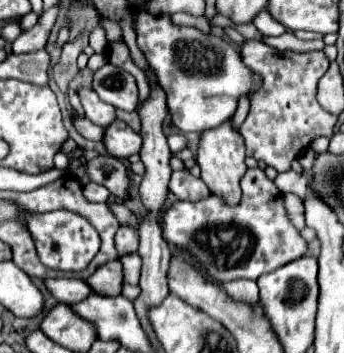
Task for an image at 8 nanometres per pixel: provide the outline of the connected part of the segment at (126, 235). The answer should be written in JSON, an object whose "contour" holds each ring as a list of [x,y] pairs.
{"contour":[[[121,225],[117,235],[115,235],[115,245],[117,245],[119,255],[135,253],[139,247],[139,233],[127,225]]]}

